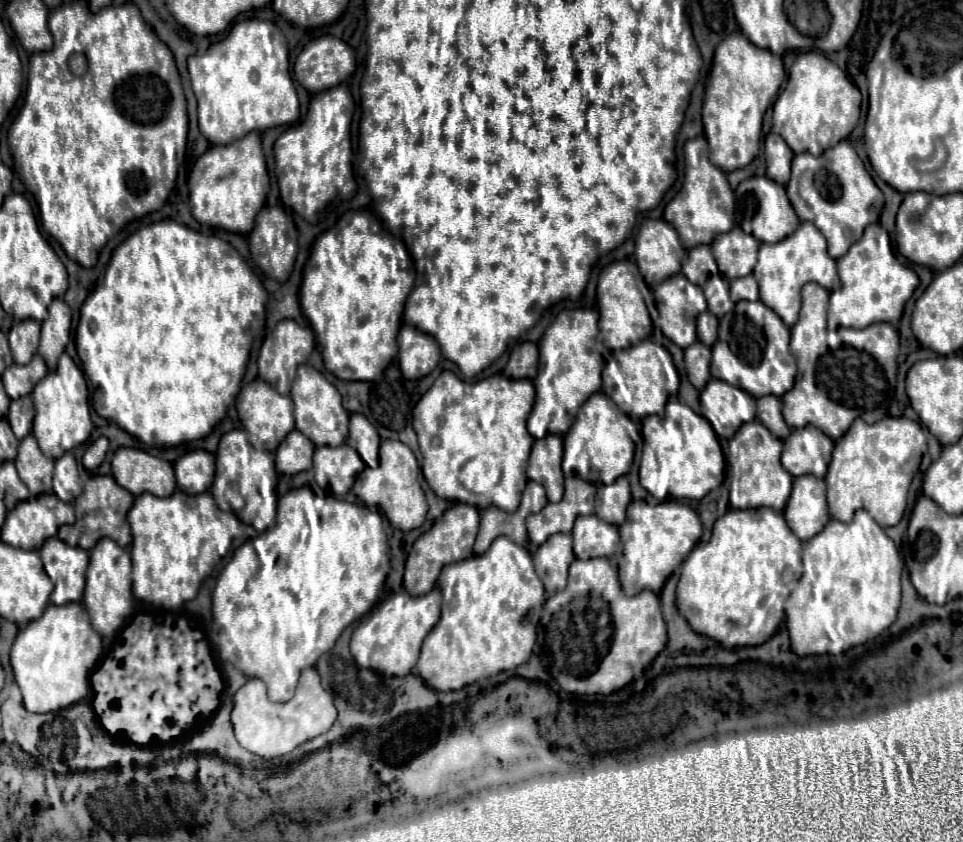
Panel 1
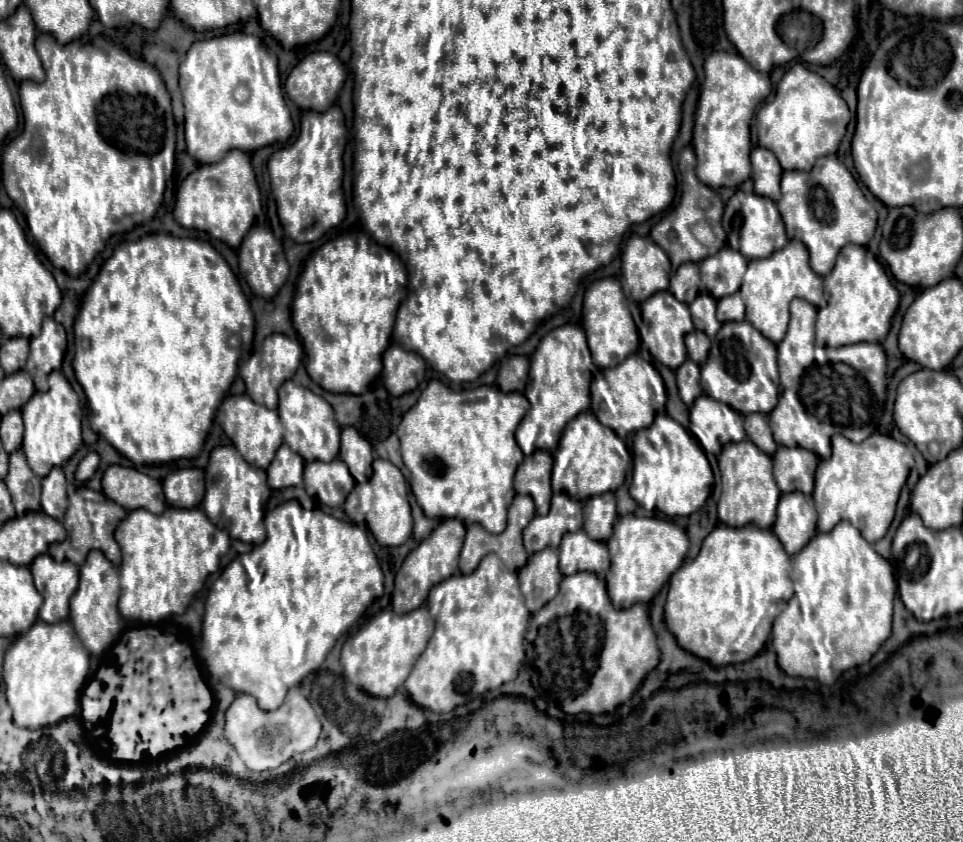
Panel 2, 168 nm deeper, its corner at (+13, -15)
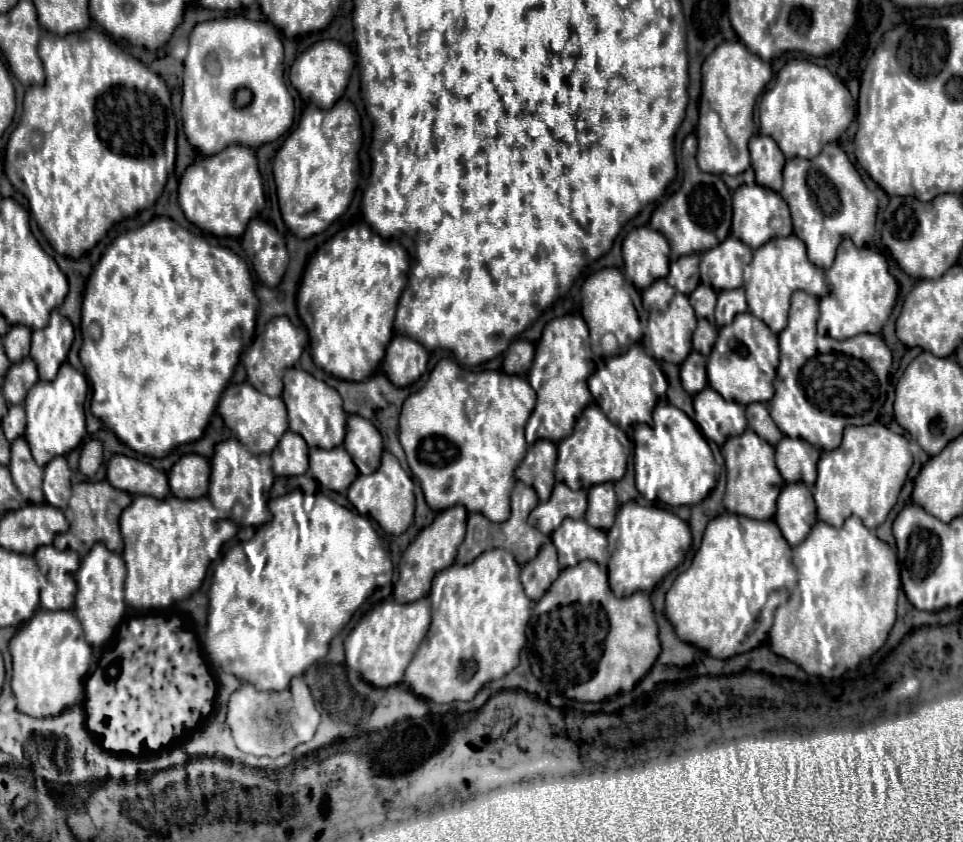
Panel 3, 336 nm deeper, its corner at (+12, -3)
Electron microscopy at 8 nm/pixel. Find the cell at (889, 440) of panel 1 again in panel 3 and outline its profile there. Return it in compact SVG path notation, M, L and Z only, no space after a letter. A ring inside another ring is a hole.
M877 422L845 428L841 446L837 450L823 452L817 464L819 476L813 488L817 518L839 528L847 514L855 514L869 530L875 530L885 522L887 514L895 506L911 464L913 460L905 436L895 434Z

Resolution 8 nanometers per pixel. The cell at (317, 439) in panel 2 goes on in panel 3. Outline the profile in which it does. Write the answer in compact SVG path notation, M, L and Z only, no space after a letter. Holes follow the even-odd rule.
M289 368L287 372L285 372L285 376L283 376L283 384L285 384L285 388L283 388L282 393L277 397L271 398L281 398L283 400L283 404L285 404L285 412L287 412L287 430L293 430L293 432L297 432L307 444L309 444L309 448L335 448L335 446L341 446L343 444L343 438L345 438L345 412L343 412L343 402L341 402L341 396L339 396L339 392L335 390L335 388L331 388L331 386L327 386L325 382L321 382L321 380L315 380L309 372L305 372L305 370L301 370L301 368Z

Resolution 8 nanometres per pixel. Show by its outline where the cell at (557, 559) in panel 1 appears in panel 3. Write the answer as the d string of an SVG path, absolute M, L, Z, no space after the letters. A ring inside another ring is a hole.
M545 542L541 546L541 552L521 568L521 582L525 594L531 600L539 600L557 580L559 570L561 568L557 564L557 550L553 548L553 542Z

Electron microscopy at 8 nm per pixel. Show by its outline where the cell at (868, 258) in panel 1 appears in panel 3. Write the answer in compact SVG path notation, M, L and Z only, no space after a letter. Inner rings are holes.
M845 238L837 248L833 266L825 270L825 280L831 292L822 297L819 304L821 316L817 320L817 335L845 340L863 332L881 332L897 298L897 282L889 274L887 258L881 252L873 248L857 248L849 238Z

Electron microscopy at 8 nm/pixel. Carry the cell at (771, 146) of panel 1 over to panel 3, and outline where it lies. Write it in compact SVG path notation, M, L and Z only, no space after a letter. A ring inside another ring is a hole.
M757 134L749 140L749 152L751 152L751 166L755 170L757 184L767 186L775 192L783 186L783 152L775 144L773 138Z

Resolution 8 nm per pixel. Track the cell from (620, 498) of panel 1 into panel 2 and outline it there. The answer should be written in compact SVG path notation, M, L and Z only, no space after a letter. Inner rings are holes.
M612 492L594 496L584 504L584 532L588 532L592 540L606 542L612 534L614 520L616 520L616 500Z

